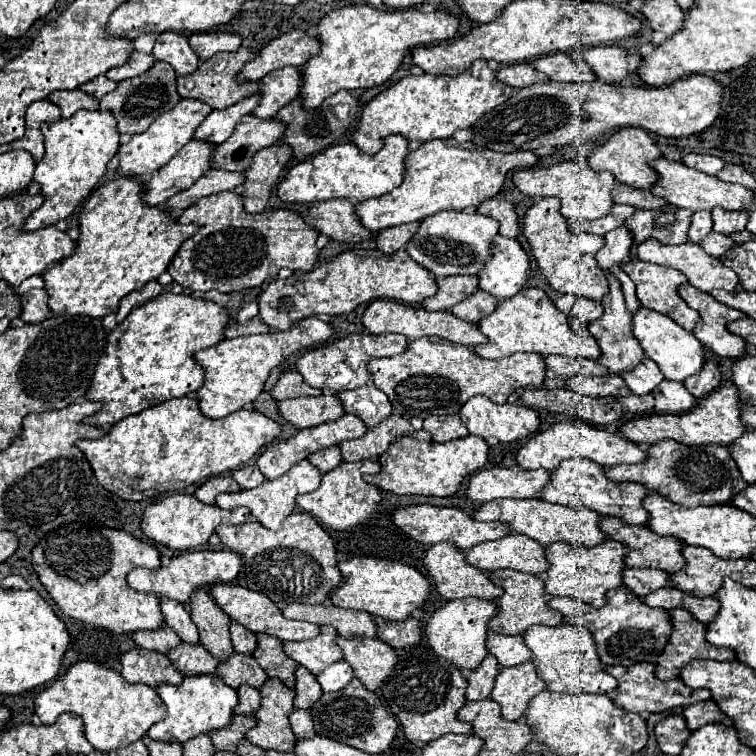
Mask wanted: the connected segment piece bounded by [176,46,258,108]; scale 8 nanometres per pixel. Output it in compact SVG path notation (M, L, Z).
M244 46L238 50L238 52L222 52L210 60L204 60L200 62L200 66L196 68L196 72L190 76L178 76L176 78L176 88L178 88L178 94L182 98L192 98L192 100L200 100L212 108L226 108L230 104L236 104L238 100L250 96L250 94L256 94L258 92L258 82L246 82L246 84L238 84L236 82L236 74L240 72L240 68L250 60L254 58L256 54L252 50L246 50Z

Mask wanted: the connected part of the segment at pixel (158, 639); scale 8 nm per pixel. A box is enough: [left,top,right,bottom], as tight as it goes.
[132,626,182,652]

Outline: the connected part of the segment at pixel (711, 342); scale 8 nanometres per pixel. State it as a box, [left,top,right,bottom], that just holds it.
[678,284,746,358]

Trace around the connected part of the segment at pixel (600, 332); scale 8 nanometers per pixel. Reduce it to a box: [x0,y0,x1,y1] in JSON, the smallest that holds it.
[588,270,642,374]

